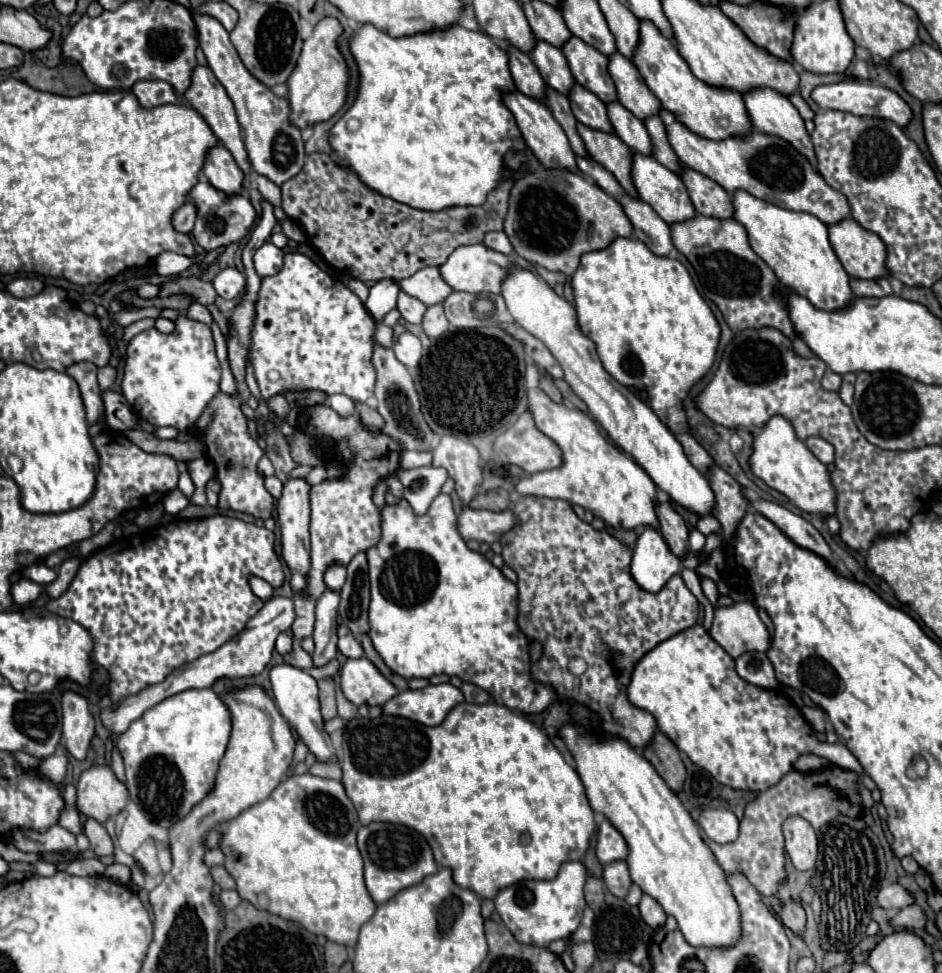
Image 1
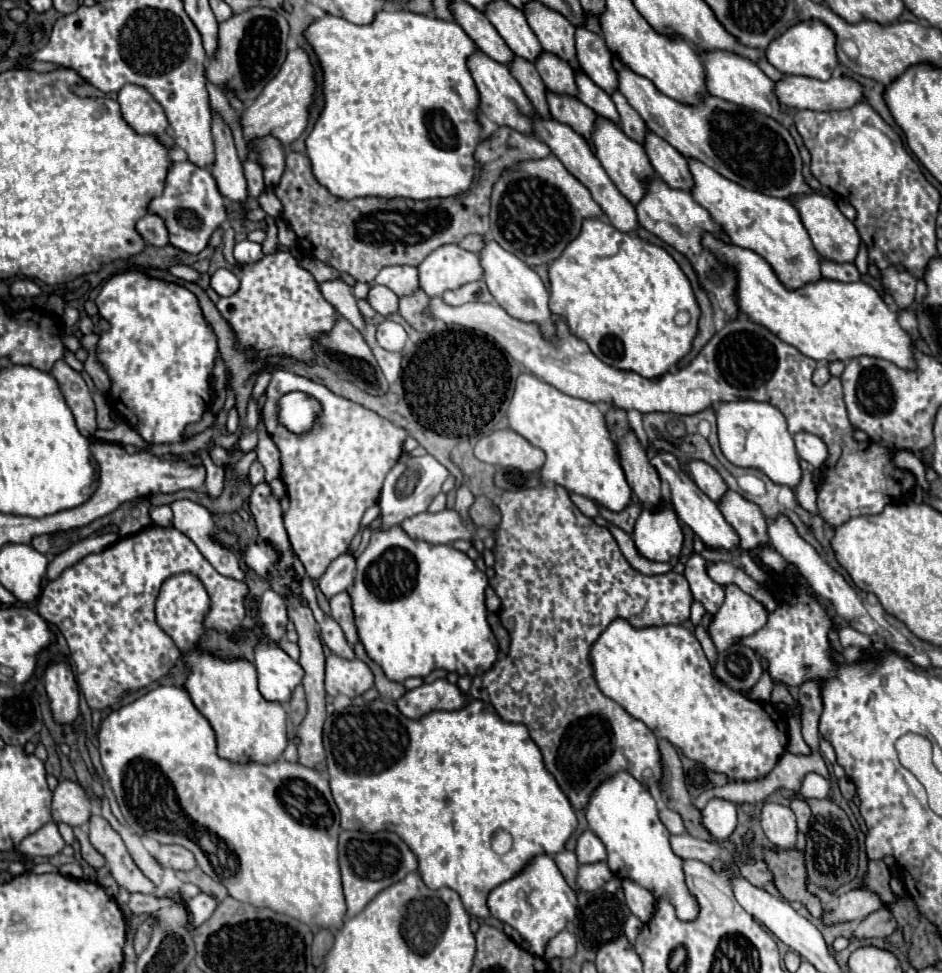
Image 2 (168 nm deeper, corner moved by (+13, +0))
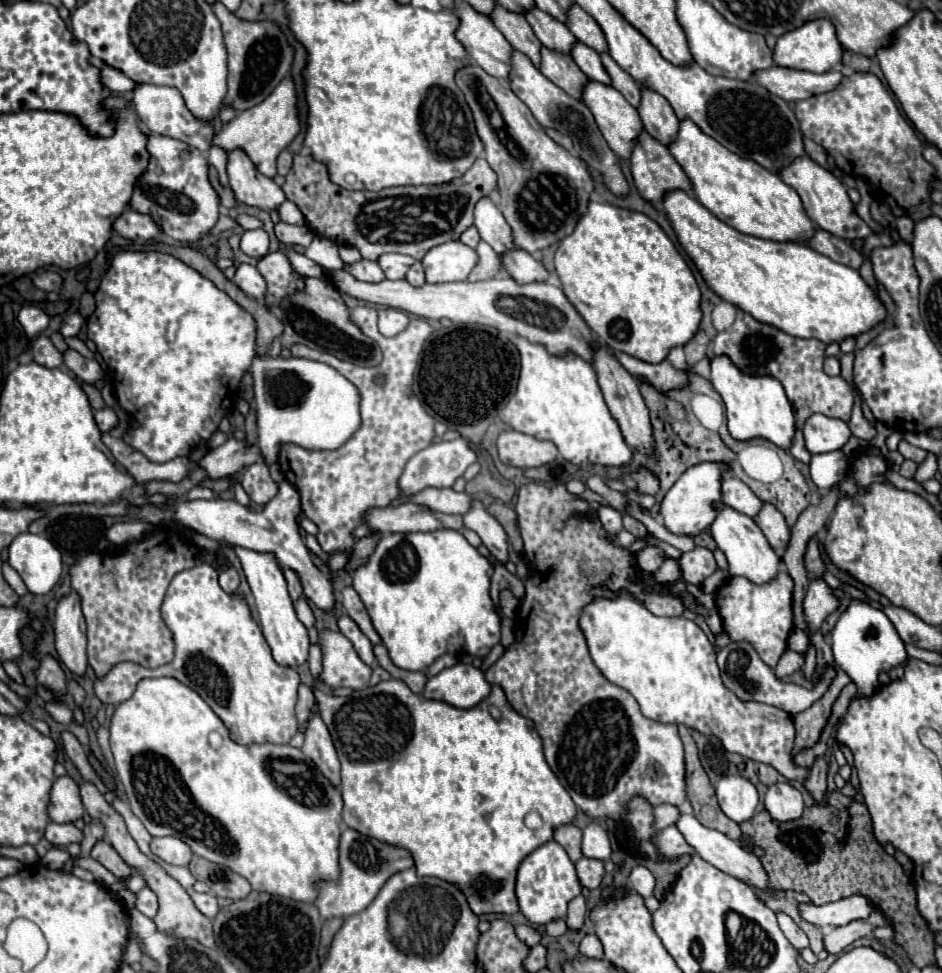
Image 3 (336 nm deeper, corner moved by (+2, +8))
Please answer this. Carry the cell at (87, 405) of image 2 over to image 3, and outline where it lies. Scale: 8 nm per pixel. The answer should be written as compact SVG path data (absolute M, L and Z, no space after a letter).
M67 349L63 355L65 355L65 365L75 373L77 379L87 381L91 385L101 379L103 371L95 359L85 359L81 353L77 353L73 349Z

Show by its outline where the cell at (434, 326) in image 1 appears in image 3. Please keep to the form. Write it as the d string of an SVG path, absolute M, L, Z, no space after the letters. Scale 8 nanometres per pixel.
M415 261L415 263L409 267L409 273L407 273L405 279L407 279L411 285L415 285L415 287L421 287L421 285L425 283L425 273L423 273L421 261Z

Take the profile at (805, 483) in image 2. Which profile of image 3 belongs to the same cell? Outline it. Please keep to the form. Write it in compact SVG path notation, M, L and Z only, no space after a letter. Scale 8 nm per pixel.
M795 429L795 435L793 435L793 445L789 447L789 453L791 453L795 459L803 461L803 463L809 463L809 459L811 459L811 453L805 449L805 443L803 443L803 433L801 433L799 429Z

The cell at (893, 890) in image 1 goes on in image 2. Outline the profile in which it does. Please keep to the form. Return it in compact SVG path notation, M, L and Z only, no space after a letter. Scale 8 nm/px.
M864 887L852 889L840 895L838 901L840 901L838 909L826 915L824 923L830 925L830 923L840 923L840 921L862 921L870 913L884 907L884 901L876 893L870 893L870 889L864 889Z

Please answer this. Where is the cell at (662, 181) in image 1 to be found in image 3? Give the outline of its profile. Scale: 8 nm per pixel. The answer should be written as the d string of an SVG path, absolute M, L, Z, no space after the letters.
M587 79L587 83L583 85L583 91L581 91L581 101L589 107L589 111L593 113L595 121L597 121L597 127L603 135L603 139L607 141L607 145L613 149L613 153L619 157L619 159L629 159L631 157L631 151L633 151L633 145L635 145L635 139L639 137L643 125L641 125L641 119L639 119L639 113L633 105L629 105L629 101L625 101L625 97L611 85L601 85L599 81L593 81L593 79Z

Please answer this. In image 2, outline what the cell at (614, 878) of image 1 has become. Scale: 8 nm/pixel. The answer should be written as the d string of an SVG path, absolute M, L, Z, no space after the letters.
M606 861L590 863L590 865L580 865L578 887L580 887L580 891L596 891L596 889L604 887L606 881L610 881L612 877L614 875L612 875L610 867L606 865Z

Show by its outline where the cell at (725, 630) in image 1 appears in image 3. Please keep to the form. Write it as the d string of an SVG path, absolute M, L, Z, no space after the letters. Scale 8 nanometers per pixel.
M781 571L777 579L765 585L755 585L745 577L729 577L715 591L715 607L723 621L723 631L731 641L749 641L761 661L775 669L779 657L787 651L787 637L793 633L793 579Z

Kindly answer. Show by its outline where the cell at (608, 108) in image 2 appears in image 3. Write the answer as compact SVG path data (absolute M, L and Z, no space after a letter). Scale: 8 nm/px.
M575 41L575 47L571 49L571 57L575 59L575 63L579 65L579 69L581 69L587 77L591 77L591 79L595 79L595 81L599 81L599 83L611 85L611 79L609 79L607 71L603 69L601 59L599 59L599 53L597 53L595 49L587 47L587 45L581 43L581 41Z

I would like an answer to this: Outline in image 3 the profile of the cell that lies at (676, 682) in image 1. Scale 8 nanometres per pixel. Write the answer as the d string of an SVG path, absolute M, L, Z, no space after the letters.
M595 597L585 605L579 627L587 639L589 655L603 677L627 689L645 717L661 723L683 723L699 733L715 735L727 751L769 763L789 781L805 781L809 777L807 767L791 761L793 717L773 705L739 701L721 683L713 645L693 621L685 617L657 617L629 597Z

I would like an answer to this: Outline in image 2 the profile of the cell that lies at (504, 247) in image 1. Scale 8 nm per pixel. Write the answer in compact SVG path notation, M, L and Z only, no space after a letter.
M468 235L468 237L464 237L462 239L462 247L466 249L466 251L472 251L472 253L478 253L478 251L482 251L482 241L484 241L484 237L482 235Z

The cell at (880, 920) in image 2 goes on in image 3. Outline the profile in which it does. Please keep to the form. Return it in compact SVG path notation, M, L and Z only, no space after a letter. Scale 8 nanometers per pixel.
M873 911L871 917L865 919L865 921L851 921L843 927L829 929L823 935L825 951L829 955L839 955L847 945L851 945L855 939L861 939L861 937L869 935L873 931L873 927L879 927L879 925L887 925L887 919L885 919L883 913Z

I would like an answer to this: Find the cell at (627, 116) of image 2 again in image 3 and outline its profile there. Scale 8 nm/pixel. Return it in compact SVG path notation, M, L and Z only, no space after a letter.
M601 53L601 61L605 71L611 77L611 85L633 105L637 107L641 101L641 89L637 85L637 81L633 81L633 77L629 77L629 73L625 73L613 59L609 53Z

